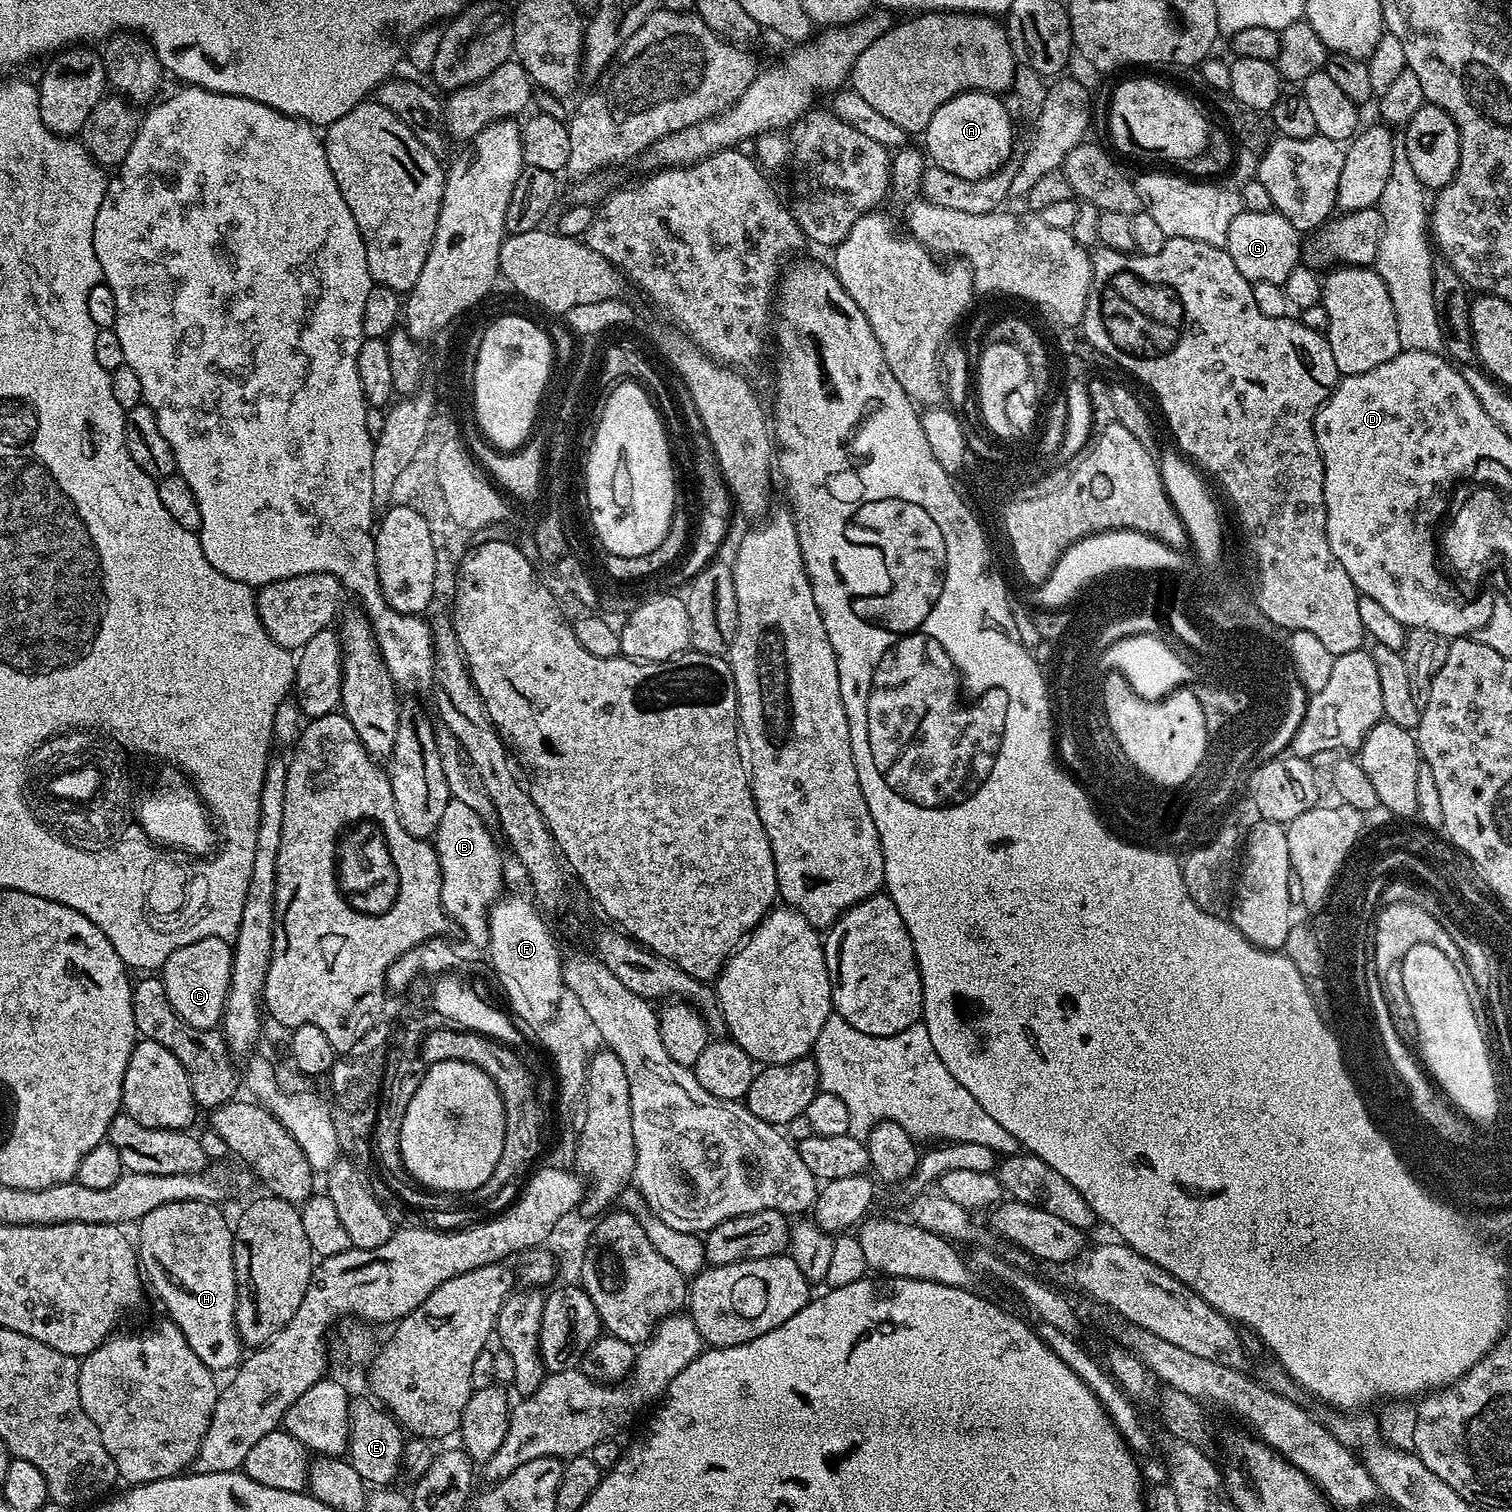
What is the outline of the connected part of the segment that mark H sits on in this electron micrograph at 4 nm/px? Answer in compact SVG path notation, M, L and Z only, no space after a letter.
M205 1200L166 1202L138 1221L138 1263L147 1283L148 1280L152 1283L157 1298L168 1311L165 1312L167 1319L173 1320L178 1330L182 1330L190 1350L194 1350L200 1361L216 1374L220 1374L223 1368L235 1369L242 1359L242 1341L236 1331L236 1268L232 1265L234 1232L230 1220L220 1210Z

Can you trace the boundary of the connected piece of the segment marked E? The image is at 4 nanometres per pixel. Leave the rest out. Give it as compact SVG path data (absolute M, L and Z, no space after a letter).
M353 1399L348 1406L348 1451L347 1459L358 1470L368 1486L388 1486L396 1475L401 1475L404 1462L406 1432L391 1412L379 1403Z

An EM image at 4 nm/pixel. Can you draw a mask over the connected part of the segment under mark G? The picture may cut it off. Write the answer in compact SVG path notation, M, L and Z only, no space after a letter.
M1275 210L1266 214L1239 212L1230 222L1226 251L1234 258L1234 266L1238 266L1238 274L1242 274L1253 285L1276 284L1282 286L1286 278L1290 278L1290 270L1294 270L1302 260L1301 233L1296 231L1280 212Z

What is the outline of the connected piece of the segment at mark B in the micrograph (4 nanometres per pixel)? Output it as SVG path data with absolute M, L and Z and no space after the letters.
M449 800L446 814L434 833L436 857L440 859L440 880L506 880L506 872L500 869L500 852L492 841L492 832L484 817L475 813L466 802Z

